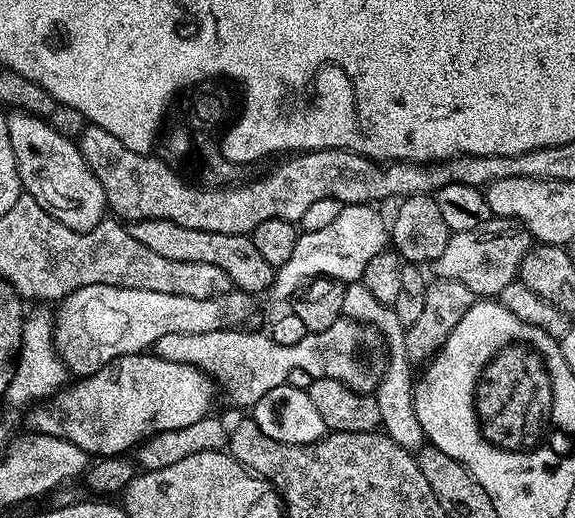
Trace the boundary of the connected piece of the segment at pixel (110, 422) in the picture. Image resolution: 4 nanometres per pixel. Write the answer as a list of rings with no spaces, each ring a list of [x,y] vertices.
[[[153,352],[126,354],[122,358],[115,358],[93,374],[79,377],[76,382],[75,386],[67,385],[57,394],[37,403],[29,411],[29,429],[36,434],[68,440],[91,456],[122,456],[133,451],[151,434],[196,424],[211,413],[210,405],[214,402],[214,390],[216,391],[214,379],[203,370],[183,362],[164,360]]]

